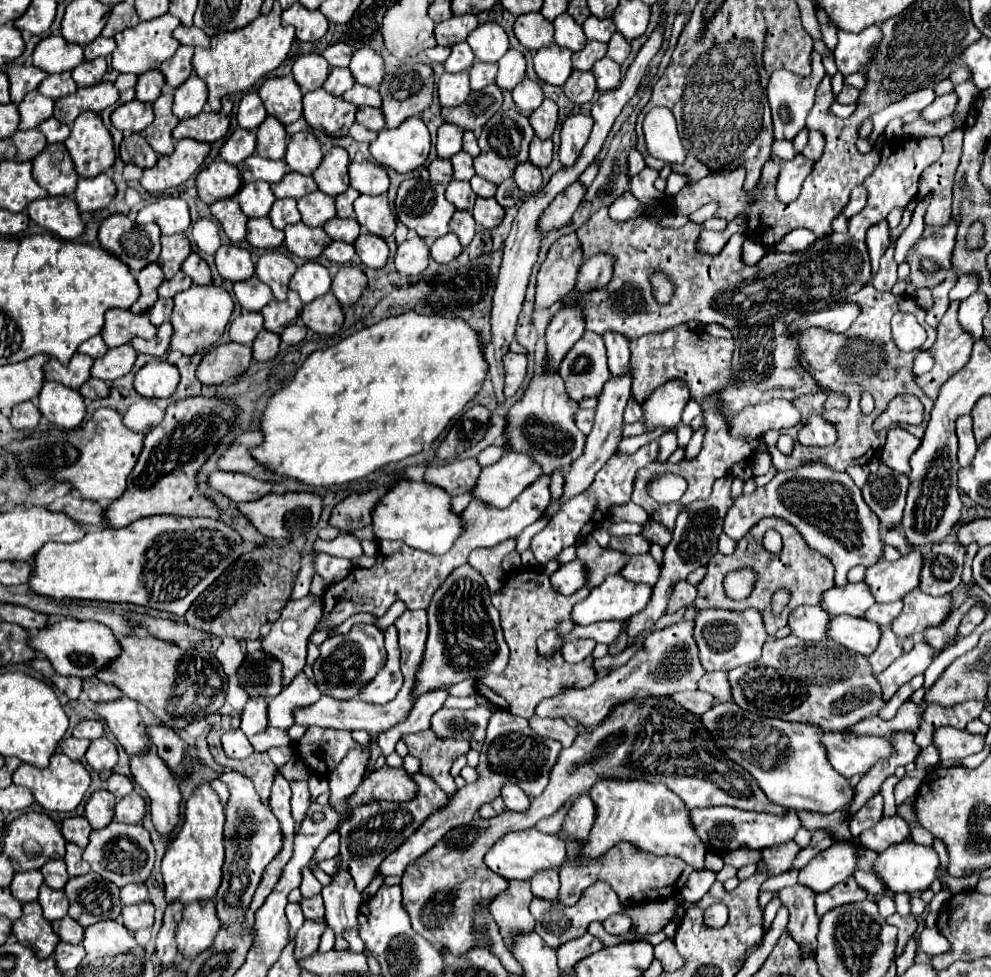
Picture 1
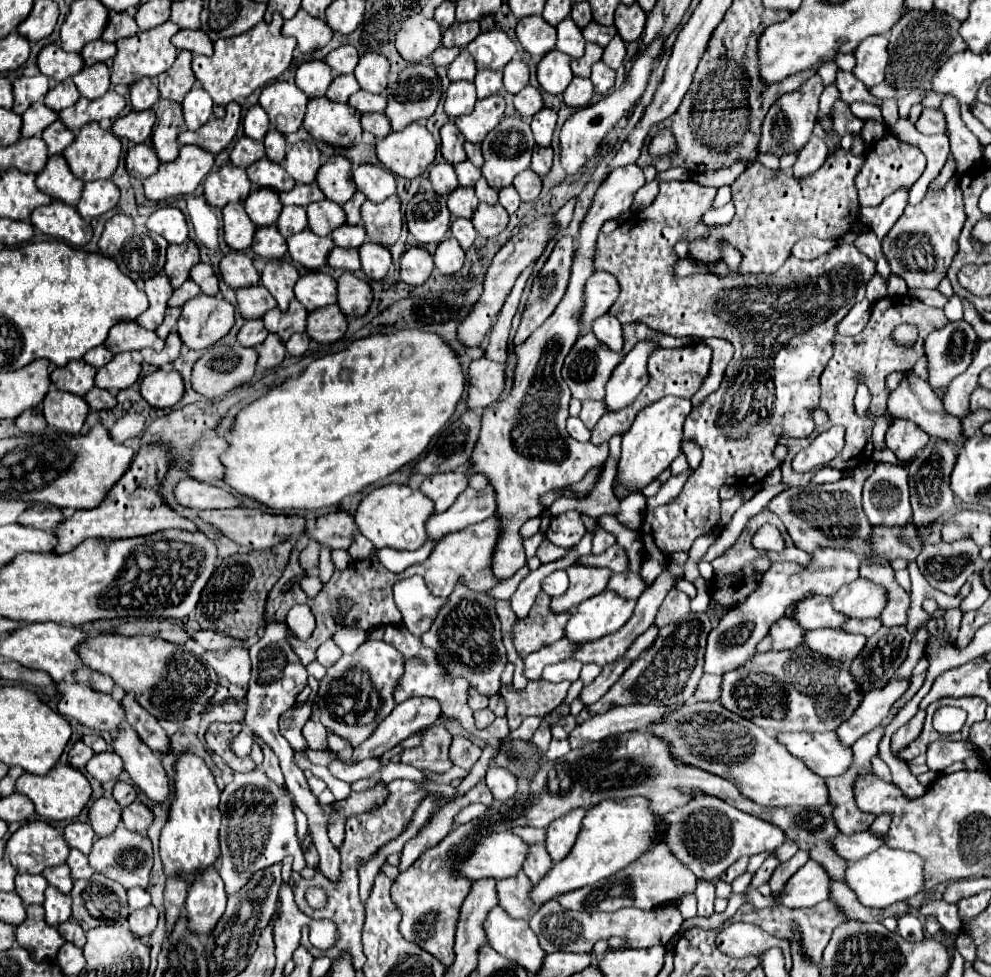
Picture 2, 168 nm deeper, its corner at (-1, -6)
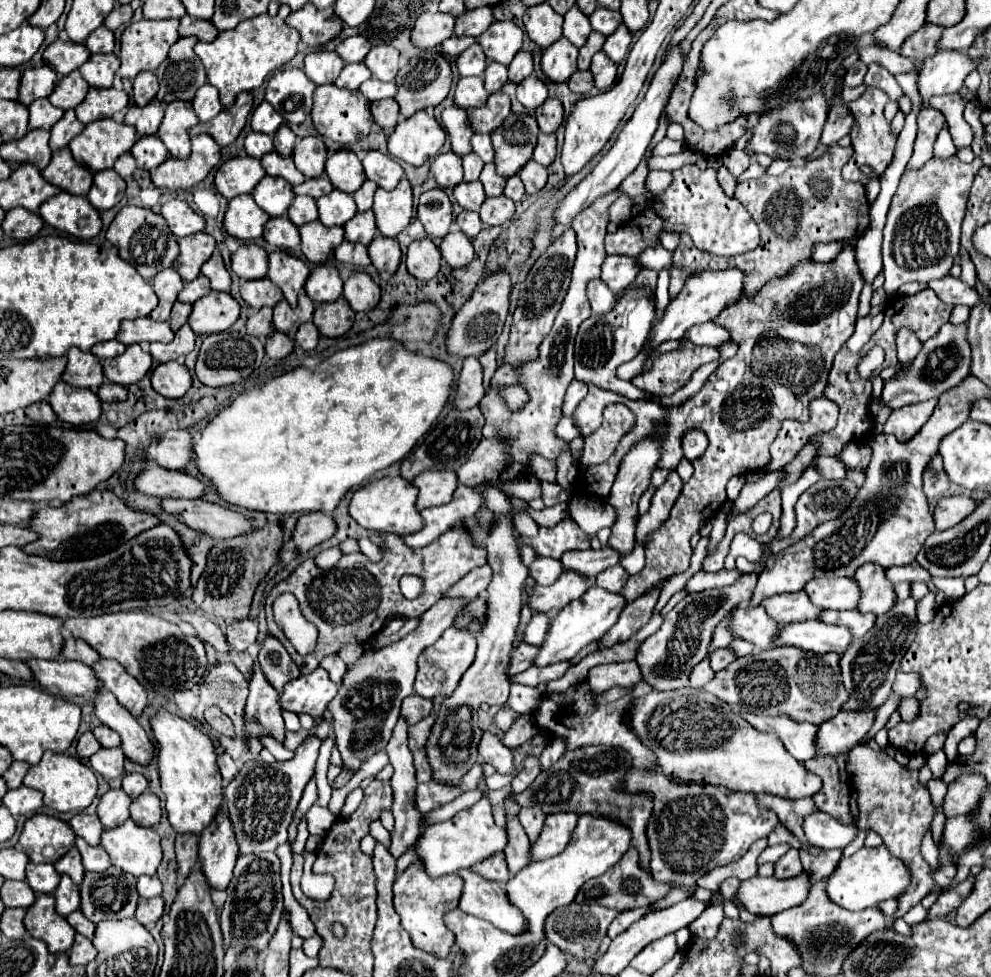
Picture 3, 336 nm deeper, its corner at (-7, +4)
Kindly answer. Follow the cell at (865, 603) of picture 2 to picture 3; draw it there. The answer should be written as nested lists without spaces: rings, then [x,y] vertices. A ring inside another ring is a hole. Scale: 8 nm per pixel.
[[[830,577],[830,579],[812,579],[804,587],[808,597],[816,601],[822,609],[856,609],[860,601],[860,587],[854,577]]]

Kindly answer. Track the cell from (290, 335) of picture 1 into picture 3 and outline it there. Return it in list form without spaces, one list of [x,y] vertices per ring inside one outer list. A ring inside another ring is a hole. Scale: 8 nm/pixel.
[[[308,321],[308,323],[300,325],[300,329],[296,331],[294,339],[296,339],[296,343],[298,343],[298,345],[300,345],[304,351],[314,351],[314,349],[316,349],[316,345],[318,345],[320,333],[318,333],[316,325]]]

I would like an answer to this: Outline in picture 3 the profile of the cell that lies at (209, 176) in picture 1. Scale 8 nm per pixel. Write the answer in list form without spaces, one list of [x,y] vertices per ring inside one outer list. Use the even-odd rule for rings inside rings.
[[[234,157],[220,165],[214,177],[214,187],[218,193],[226,199],[232,199],[236,195],[252,193],[252,189],[258,185],[258,181],[264,177],[264,169],[258,159],[252,157]]]

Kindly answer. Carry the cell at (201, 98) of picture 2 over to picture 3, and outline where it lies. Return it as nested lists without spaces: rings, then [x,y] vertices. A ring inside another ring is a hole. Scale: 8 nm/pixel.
[[[204,83],[196,91],[192,103],[194,103],[194,111],[196,111],[200,121],[210,121],[210,119],[214,119],[222,111],[220,99],[218,99],[218,89],[212,87],[210,83]]]

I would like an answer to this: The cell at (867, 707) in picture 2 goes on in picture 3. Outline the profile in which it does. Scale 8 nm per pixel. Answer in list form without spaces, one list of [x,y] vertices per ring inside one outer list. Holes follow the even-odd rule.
[[[876,709],[840,711],[836,717],[820,725],[816,745],[820,755],[838,755],[850,751],[874,725]]]

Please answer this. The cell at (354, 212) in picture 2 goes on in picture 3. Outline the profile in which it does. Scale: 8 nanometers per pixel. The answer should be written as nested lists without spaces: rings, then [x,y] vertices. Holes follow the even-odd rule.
[[[364,181],[364,185],[356,193],[352,193],[352,197],[354,197],[356,205],[358,205],[358,211],[368,211],[372,207],[372,197],[374,197],[376,189],[378,189],[376,183]]]

